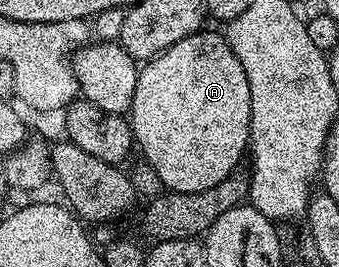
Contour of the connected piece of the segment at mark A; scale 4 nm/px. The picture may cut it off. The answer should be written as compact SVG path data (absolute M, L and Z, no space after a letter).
M208 28L187 36L175 44L171 44L171 48L167 48L163 53L156 54L154 58L148 59L138 69L135 96L133 97L131 108L127 112L127 121L133 128L133 140L139 154L141 150L140 157L144 161L149 162L151 168L159 174L164 189L175 194L203 192L203 188L215 188L215 184L227 180L227 176L242 165L241 157L246 157L249 144L250 120L251 88L247 84L247 72L243 72L243 64L239 64L239 56L235 56L235 52L231 52L229 41L225 39L224 33L217 32L217 34L212 34Z

